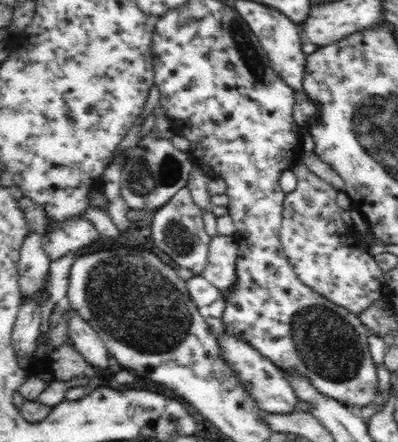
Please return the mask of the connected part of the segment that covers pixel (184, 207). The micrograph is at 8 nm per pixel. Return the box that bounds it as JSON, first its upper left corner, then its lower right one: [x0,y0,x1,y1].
[151,185,211,275]

